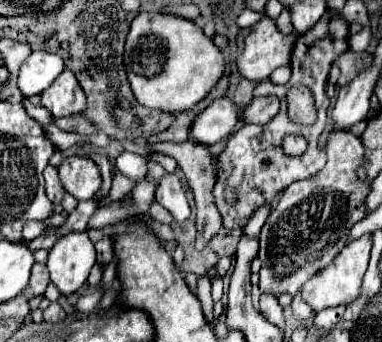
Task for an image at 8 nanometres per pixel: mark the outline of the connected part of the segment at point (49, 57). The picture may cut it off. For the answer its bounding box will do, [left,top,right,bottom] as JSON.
[19,51,65,97]

